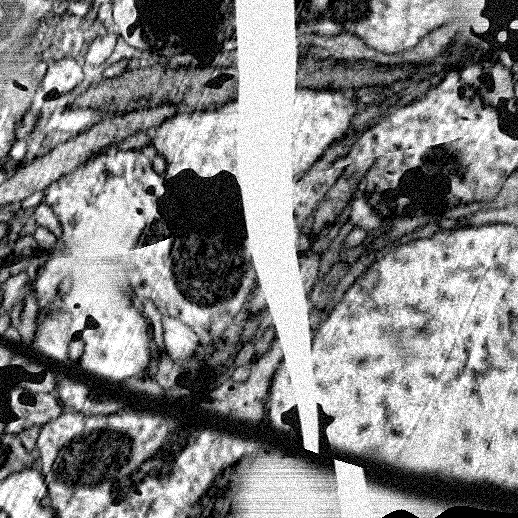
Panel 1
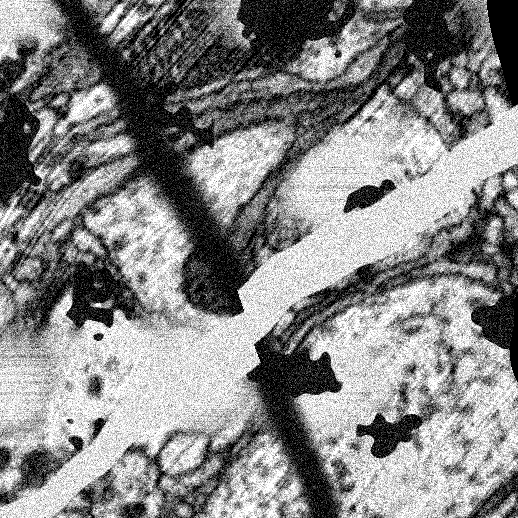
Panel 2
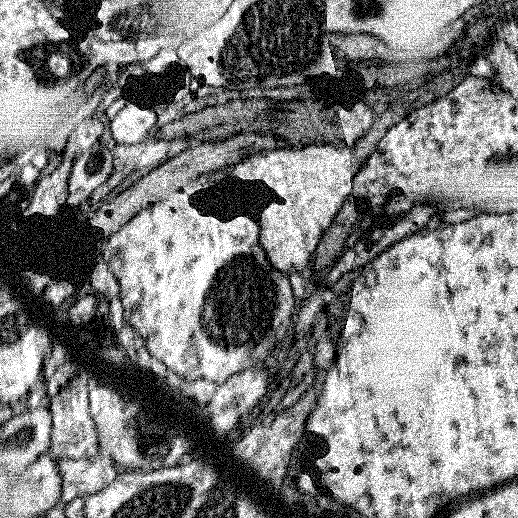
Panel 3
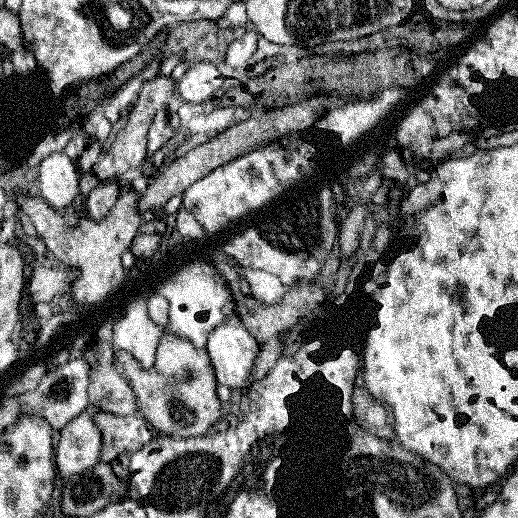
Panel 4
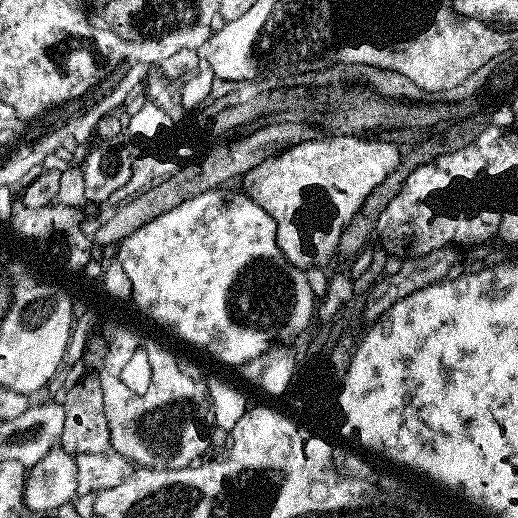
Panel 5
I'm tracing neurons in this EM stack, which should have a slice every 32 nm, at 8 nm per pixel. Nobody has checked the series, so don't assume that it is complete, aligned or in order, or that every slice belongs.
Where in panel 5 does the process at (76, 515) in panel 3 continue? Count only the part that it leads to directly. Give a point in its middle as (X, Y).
(84, 505)

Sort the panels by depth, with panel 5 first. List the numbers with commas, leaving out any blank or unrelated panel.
5, 3, 4, 1, 2

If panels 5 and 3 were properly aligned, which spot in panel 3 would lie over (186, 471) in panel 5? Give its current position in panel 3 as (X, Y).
(176, 468)

